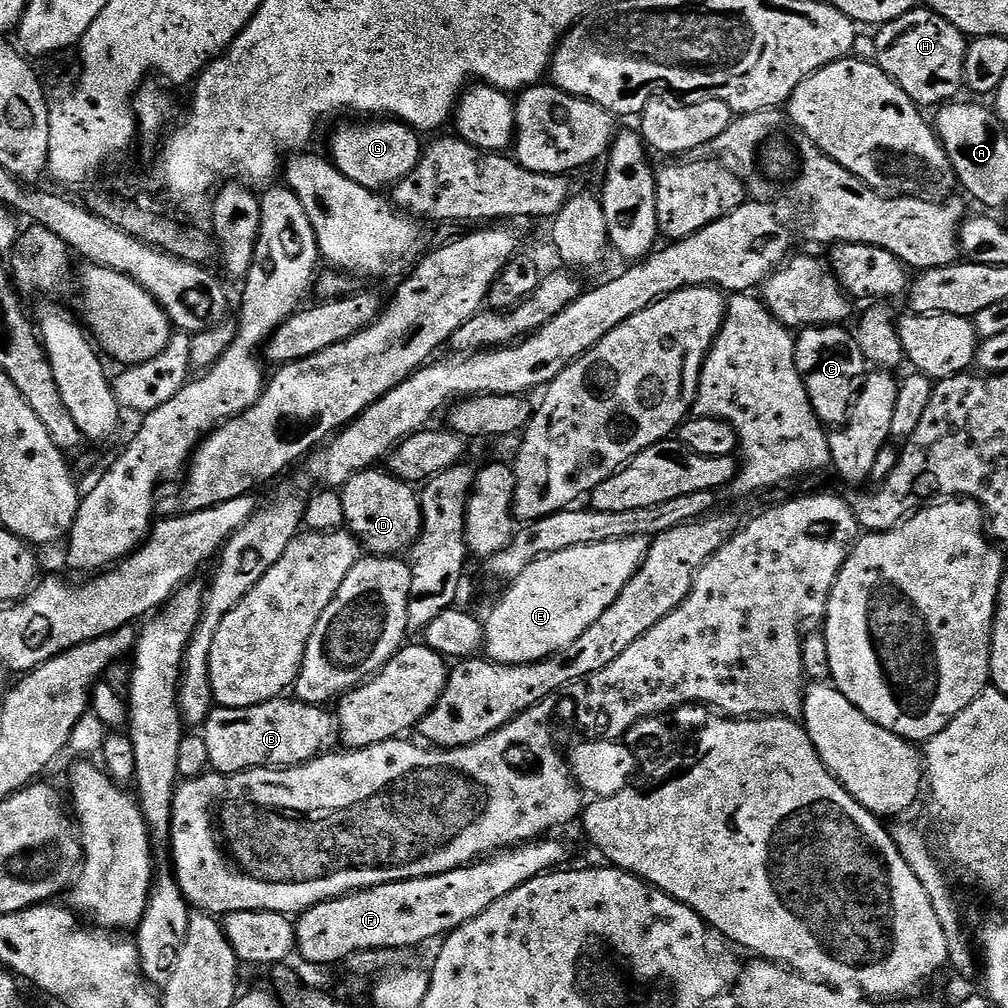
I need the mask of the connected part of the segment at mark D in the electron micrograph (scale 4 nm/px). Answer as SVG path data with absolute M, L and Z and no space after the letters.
M371 468L355 472L339 489L339 494L347 531L356 537L365 553L399 557L411 549L421 533L420 503L413 485L397 480L387 471Z

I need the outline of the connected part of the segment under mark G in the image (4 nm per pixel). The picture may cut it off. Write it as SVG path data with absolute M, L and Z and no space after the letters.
M376 118L360 123L364 124L344 124L332 136L330 159L339 172L358 182L358 186L373 190L387 189L406 178L420 161L421 137L408 125L391 118Z

